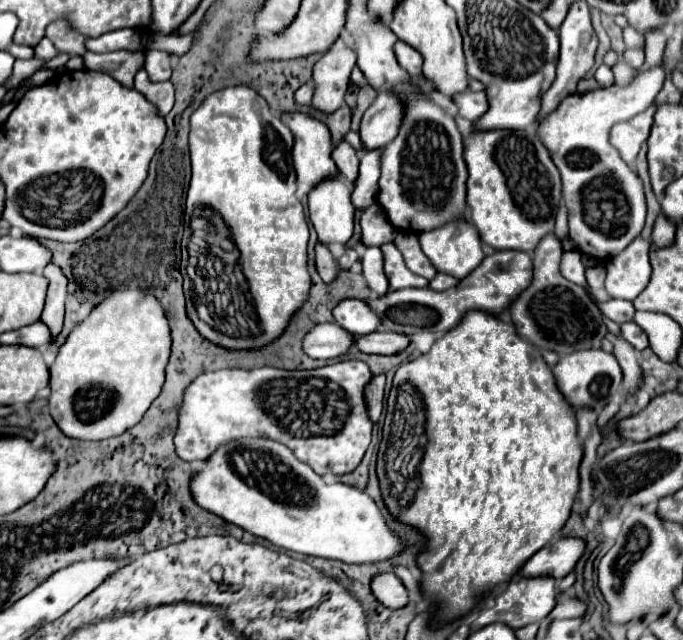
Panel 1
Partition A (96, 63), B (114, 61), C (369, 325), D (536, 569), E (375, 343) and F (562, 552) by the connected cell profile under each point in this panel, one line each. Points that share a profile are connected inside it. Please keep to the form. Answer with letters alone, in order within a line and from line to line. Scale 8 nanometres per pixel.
A B
C
D F
E

